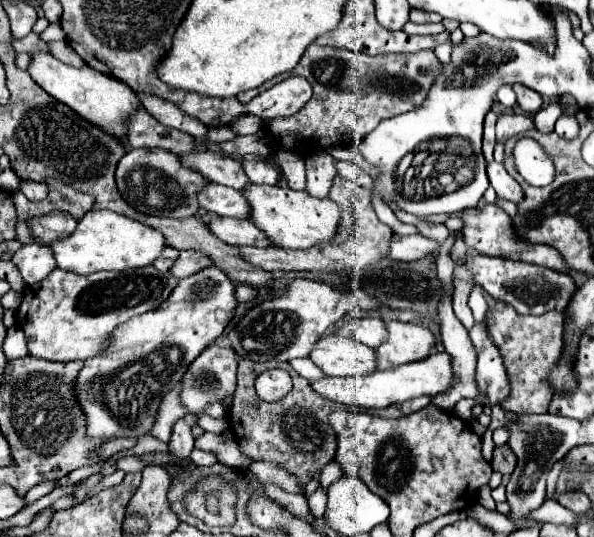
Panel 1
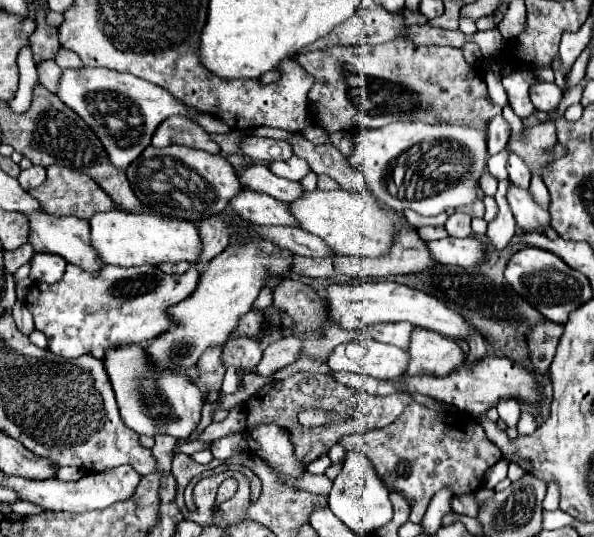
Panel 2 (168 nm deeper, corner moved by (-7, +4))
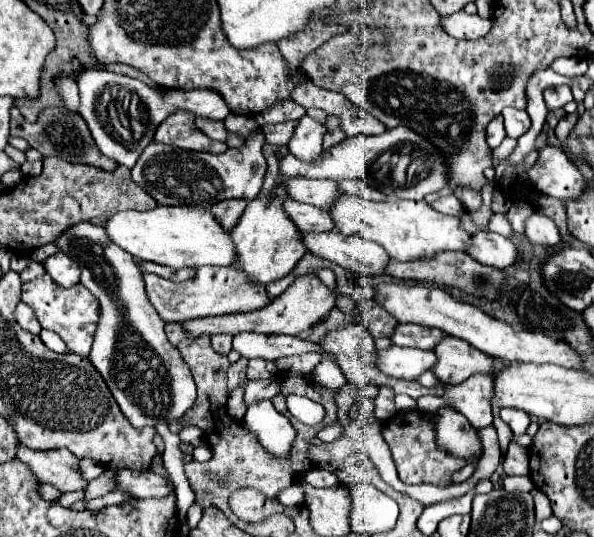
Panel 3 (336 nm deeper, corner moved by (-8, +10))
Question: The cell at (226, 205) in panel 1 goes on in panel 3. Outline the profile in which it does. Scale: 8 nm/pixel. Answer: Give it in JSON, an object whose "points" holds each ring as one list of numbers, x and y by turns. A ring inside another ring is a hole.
{"points":[[292,198,284,200,282,208,300,232,326,232,326,230,332,230,332,218,322,208,302,204,302,202,296,202]]}

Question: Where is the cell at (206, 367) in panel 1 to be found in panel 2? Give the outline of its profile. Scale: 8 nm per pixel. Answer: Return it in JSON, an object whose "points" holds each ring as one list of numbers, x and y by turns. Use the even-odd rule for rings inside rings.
{"points":[[231,338,223,348,223,360,227,366,237,366,239,370,253,370,261,362,261,344,253,338]]}

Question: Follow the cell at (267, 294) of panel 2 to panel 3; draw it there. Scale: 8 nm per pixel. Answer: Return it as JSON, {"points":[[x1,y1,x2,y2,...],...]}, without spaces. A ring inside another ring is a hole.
{"points":[[292,274,290,276,284,276,284,278,280,278,280,280,276,280,276,282,272,282,272,284,268,284,268,288,266,288,266,292,268,292,268,298,272,296,272,298,276,298,276,296,280,296,290,284,294,282,294,278,292,278]]}

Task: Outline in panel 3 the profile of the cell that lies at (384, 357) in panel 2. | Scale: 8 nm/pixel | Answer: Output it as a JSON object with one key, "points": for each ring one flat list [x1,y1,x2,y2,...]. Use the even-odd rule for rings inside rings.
{"points":[[388,346,376,352,376,366,384,374,402,380,414,380,418,374,430,370,436,362,432,350,418,350,418,348,404,348,404,346]]}

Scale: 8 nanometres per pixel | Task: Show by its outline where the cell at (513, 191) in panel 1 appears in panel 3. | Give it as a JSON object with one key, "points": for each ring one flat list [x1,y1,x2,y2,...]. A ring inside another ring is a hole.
{"points":[[534,212,528,220,526,220,526,228,524,234,528,240,538,242,544,248,556,248,560,244,560,230,556,226,556,222,548,216,542,216,538,212]]}

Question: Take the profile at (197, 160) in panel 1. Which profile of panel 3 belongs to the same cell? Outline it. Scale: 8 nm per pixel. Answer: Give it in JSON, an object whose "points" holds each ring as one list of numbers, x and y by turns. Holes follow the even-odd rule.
{"points":[[304,176,288,178,284,182,284,188,292,200,306,202,318,208,328,208,328,204,340,194,332,180,314,180]]}

